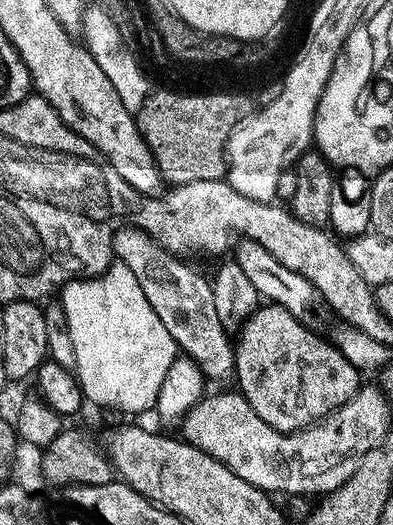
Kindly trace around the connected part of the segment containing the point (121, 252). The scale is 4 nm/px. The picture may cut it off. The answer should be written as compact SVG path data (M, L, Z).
M126 226L115 234L113 254L120 263L127 265L135 278L139 278L139 286L151 308L178 347L197 363L206 379L230 379L236 369L236 349L232 339L228 338L228 329L219 321L210 277L196 272L189 265L192 263L174 256L148 232L136 226Z

